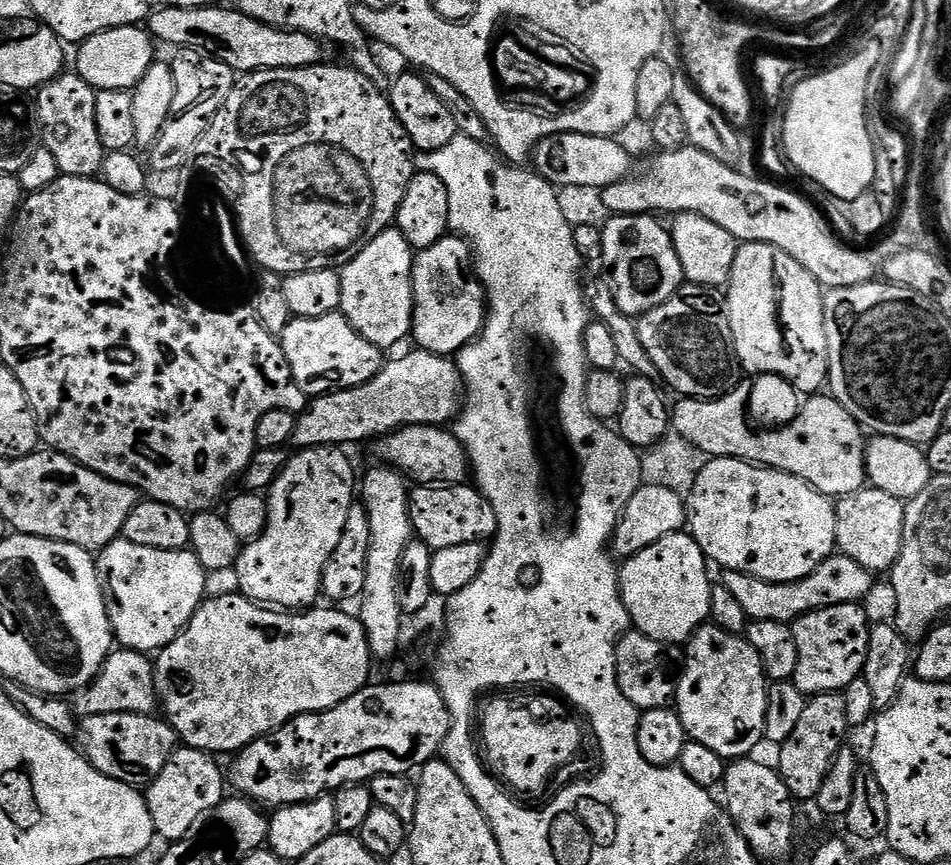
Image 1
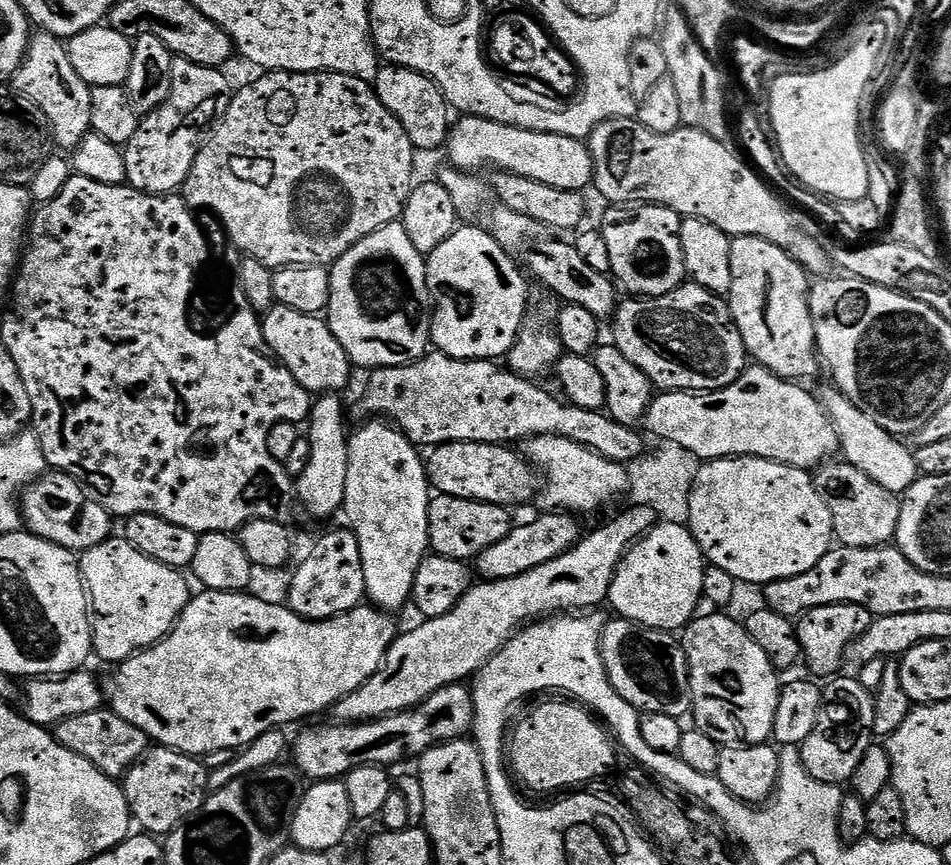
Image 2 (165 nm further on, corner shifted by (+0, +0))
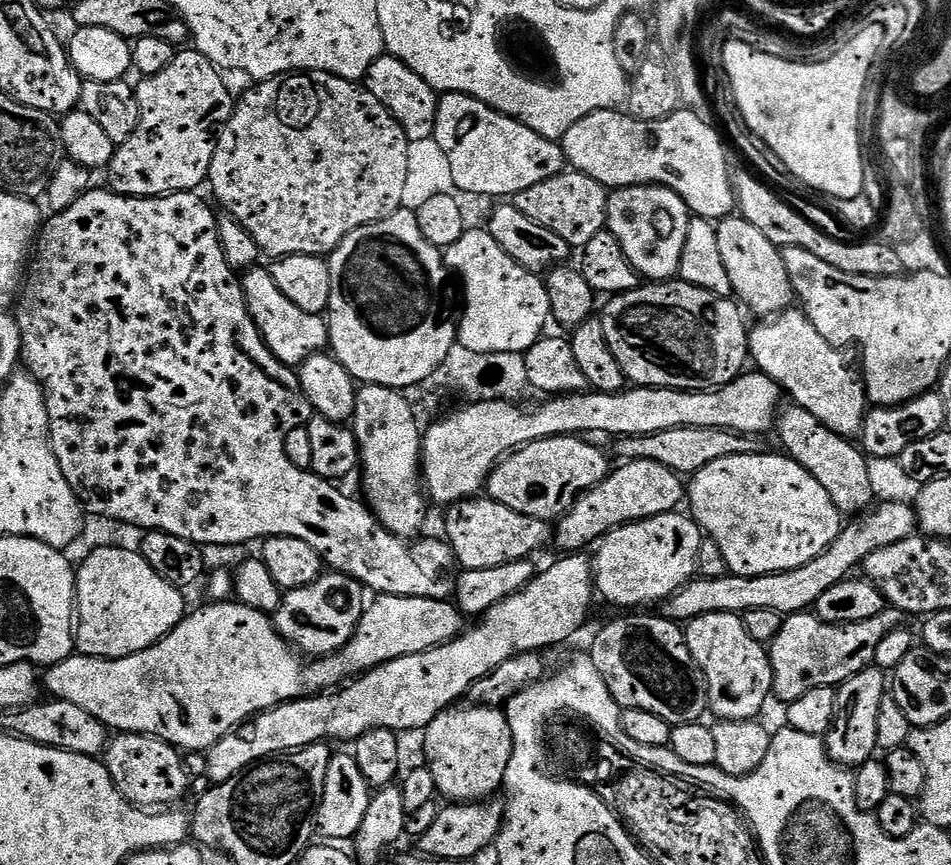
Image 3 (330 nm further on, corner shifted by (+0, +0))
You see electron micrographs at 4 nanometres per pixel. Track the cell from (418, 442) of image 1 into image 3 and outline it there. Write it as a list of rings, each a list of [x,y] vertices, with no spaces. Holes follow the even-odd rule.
[[[551,436],[522,445],[493,468],[486,481],[487,495],[502,502],[502,506],[510,506],[510,510],[518,510],[518,514],[549,522],[559,520],[572,509],[580,493],[588,492],[608,477],[607,454],[588,440],[591,439]]]

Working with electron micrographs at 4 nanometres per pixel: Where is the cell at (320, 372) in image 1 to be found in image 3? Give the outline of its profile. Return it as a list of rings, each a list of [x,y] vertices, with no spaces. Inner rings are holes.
[[[253,266],[243,273],[244,301],[250,318],[260,332],[266,346],[283,364],[299,366],[306,358],[317,356],[329,347],[328,322],[321,314],[306,314],[299,306],[294,306],[274,282],[271,271],[264,266]]]

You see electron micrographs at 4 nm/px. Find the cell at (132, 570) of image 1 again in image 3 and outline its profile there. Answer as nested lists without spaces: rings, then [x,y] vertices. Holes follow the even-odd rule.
[[[100,548],[94,550],[86,557],[76,568],[76,611],[78,623],[74,628],[74,648],[81,656],[97,656],[98,658],[106,658],[107,660],[117,660],[118,658],[126,658],[130,654],[138,654],[142,650],[146,650],[150,646],[154,646],[166,634],[173,632],[180,621],[186,615],[186,607],[184,608],[185,593],[181,589],[175,588],[170,582],[166,582],[166,578],[162,578],[158,574],[154,574],[154,566],[150,566],[150,562],[146,562],[146,558],[139,552],[131,553],[127,550],[114,548]]]

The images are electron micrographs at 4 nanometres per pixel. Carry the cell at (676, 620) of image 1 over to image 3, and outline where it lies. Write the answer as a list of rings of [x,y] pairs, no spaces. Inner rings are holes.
[[[677,510],[658,514],[608,532],[595,549],[595,591],[617,604],[620,610],[640,610],[643,604],[659,605],[693,579],[697,575],[696,559],[702,529],[691,515],[682,513]]]

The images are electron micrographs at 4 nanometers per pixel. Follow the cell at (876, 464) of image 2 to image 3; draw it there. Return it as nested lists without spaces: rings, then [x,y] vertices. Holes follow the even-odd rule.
[[[785,310],[767,322],[757,323],[760,325],[751,329],[748,338],[751,363],[765,376],[769,376],[774,383],[780,385],[787,395],[789,392],[792,395],[791,403],[810,410],[810,414],[814,414],[814,418],[818,418],[818,422],[830,426],[830,430],[834,430],[839,436],[855,437],[859,433],[860,427],[864,425],[866,415],[864,385],[858,379],[857,373],[855,376],[848,369],[848,364],[844,361],[843,354],[840,353],[843,351],[837,345],[826,342],[826,338],[822,338],[822,334],[818,334],[818,330],[814,330],[814,326],[808,321],[803,311],[792,311]]]

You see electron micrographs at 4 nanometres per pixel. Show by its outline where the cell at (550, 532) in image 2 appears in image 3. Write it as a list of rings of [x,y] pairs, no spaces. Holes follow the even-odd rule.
[[[629,460],[621,465],[621,468],[613,467],[601,484],[595,484],[588,492],[580,493],[572,509],[555,521],[554,544],[561,548],[561,553],[579,553],[587,544],[595,545],[603,540],[608,532],[621,528],[623,524],[636,524],[639,520],[654,518],[658,514],[675,512],[685,503],[686,484],[681,473],[662,466],[662,462],[650,462],[649,460]]]

